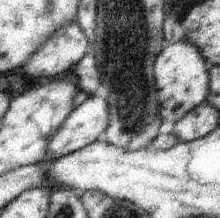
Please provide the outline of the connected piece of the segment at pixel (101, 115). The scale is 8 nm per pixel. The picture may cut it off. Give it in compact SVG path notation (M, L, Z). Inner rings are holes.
M89 95L81 106L74 108L50 139L45 162L59 159L101 140L110 124L109 116L106 100Z

